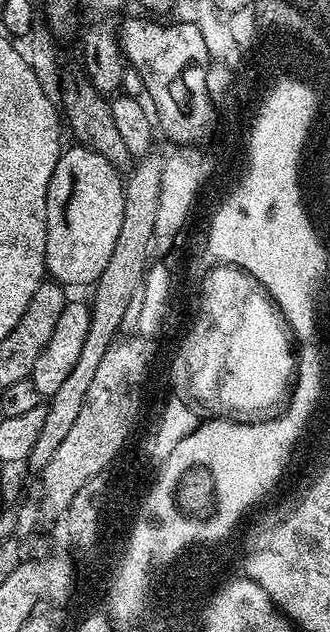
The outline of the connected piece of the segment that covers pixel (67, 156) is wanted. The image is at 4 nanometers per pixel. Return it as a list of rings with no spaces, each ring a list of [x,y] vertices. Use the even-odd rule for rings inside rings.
[[[77,144],[63,149],[62,155],[56,160],[56,172],[52,172],[52,180],[48,180],[48,196],[46,197],[46,272],[53,281],[61,282],[67,288],[73,286],[93,287],[97,282],[100,272],[104,272],[108,259],[112,257],[112,248],[116,248],[116,236],[120,236],[120,224],[124,221],[124,185],[123,175],[118,175],[119,167],[113,162],[104,160],[104,156],[100,156],[100,152],[92,152],[86,146]]]

